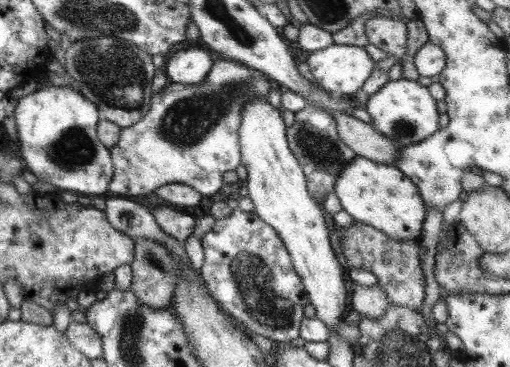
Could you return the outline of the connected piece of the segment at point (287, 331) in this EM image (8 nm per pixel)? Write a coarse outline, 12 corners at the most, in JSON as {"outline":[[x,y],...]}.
{"outline":[[235,208],[203,236],[208,294],[274,342],[310,297],[288,249]]}

